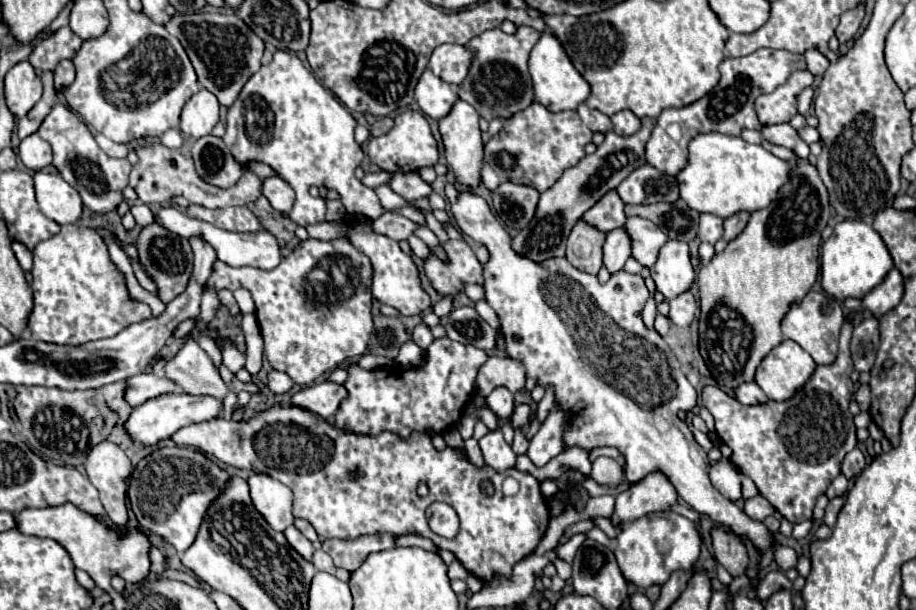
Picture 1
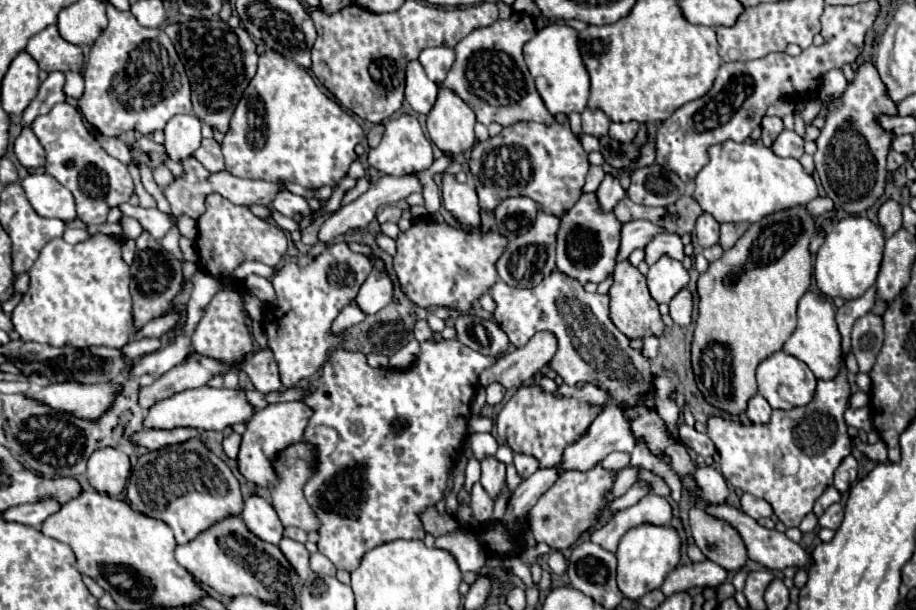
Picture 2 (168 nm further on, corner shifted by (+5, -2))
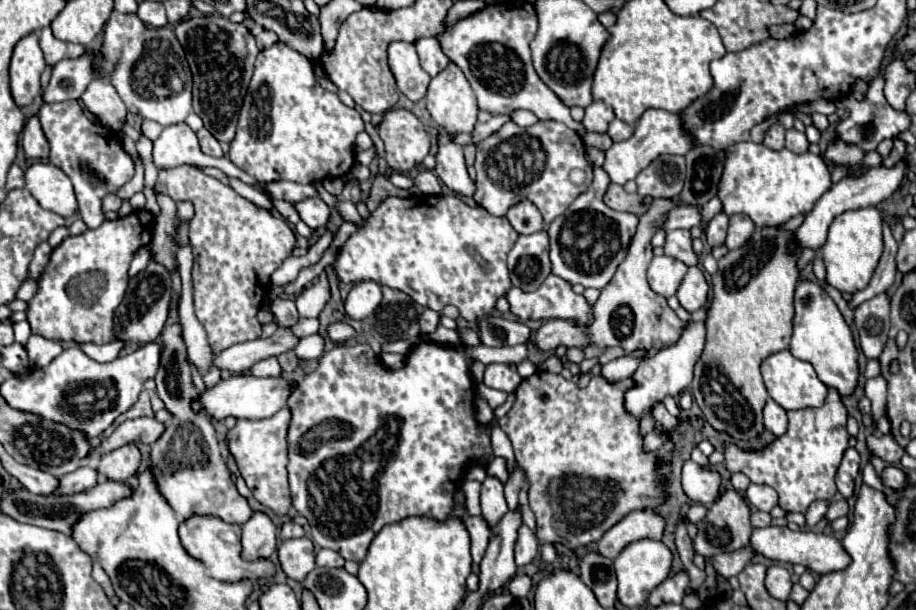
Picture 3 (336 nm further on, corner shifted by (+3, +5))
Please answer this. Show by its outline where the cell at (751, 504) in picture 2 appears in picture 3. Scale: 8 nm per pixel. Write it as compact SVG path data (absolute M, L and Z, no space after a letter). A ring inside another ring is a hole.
M750 485L746 489L746 499L760 511L770 511L778 505L778 493L768 485Z

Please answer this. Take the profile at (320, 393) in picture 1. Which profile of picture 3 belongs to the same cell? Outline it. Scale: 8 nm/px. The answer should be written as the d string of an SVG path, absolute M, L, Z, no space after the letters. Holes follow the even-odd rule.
M282 409L276 415L260 421L250 419L238 419L236 425L228 431L228 451L234 457L238 471L242 479L246 481L248 489L252 491L254 499L262 503L264 507L270 507L278 517L288 515L292 503L290 503L290 491L288 491L288 445L286 445L286 433L290 423L290 409Z

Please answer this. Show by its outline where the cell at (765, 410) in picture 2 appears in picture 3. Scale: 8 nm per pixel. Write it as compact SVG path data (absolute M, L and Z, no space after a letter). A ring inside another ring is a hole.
M768 399L766 407L764 407L764 425L774 437L782 437L782 433L786 433L786 429L788 429L786 411L772 399Z

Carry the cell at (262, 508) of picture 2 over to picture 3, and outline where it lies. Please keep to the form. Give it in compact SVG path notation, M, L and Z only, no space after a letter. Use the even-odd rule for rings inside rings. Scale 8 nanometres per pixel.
M254 513L250 521L242 525L242 557L256 561L270 557L276 549L276 527L264 513Z

